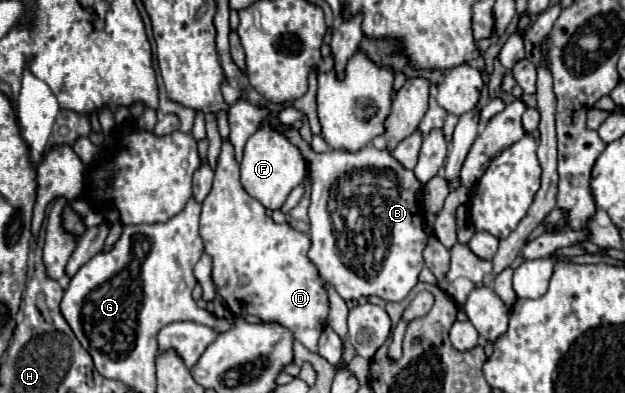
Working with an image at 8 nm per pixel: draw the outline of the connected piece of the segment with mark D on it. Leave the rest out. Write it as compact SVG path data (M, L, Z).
M222 143L214 187L202 203L200 237L214 263L216 291L232 315L256 315L262 321L276 321L290 329L304 347L318 347L330 301L316 265L308 259L310 237L288 223L274 223L264 213L264 205L242 189L240 167L234 161L230 143Z

